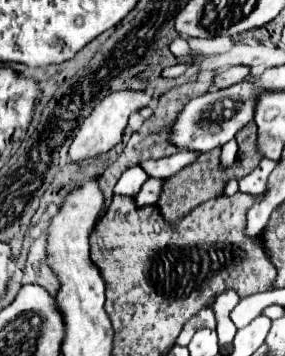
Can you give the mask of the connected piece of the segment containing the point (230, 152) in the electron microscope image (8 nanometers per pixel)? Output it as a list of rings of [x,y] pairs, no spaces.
[[[230,140],[228,144],[224,144],[222,146],[222,164],[224,166],[232,166],[232,162],[236,160],[236,152],[238,152],[236,140]]]

